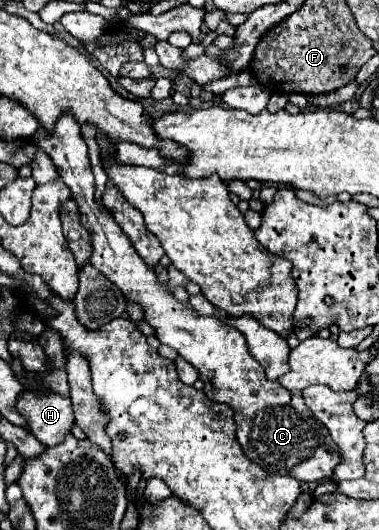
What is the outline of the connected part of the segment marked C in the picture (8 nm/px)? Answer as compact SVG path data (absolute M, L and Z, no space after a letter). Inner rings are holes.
M63 115L53 135L37 129L33 135L35 143L47 151L53 159L59 175L71 189L71 197L77 201L81 211L81 223L91 233L91 265L101 271L111 283L115 283L129 301L135 301L145 311L145 321L157 331L157 339L163 345L173 347L185 361L189 361L197 371L199 379L205 383L205 395L211 401L225 403L235 411L237 441L241 443L247 459L269 473L291 475L301 483L321 483L331 477L333 467L339 463L339 451L329 431L319 423L301 395L289 393L277 381L265 377L263 367L251 357L245 337L225 325L217 315L201 317L191 305L183 305L169 293L167 285L161 285L155 271L145 267L139 253L133 249L127 235L115 223L111 213L97 207L93 201L95 181L89 165L87 145L81 137L81 127L71 115Z

